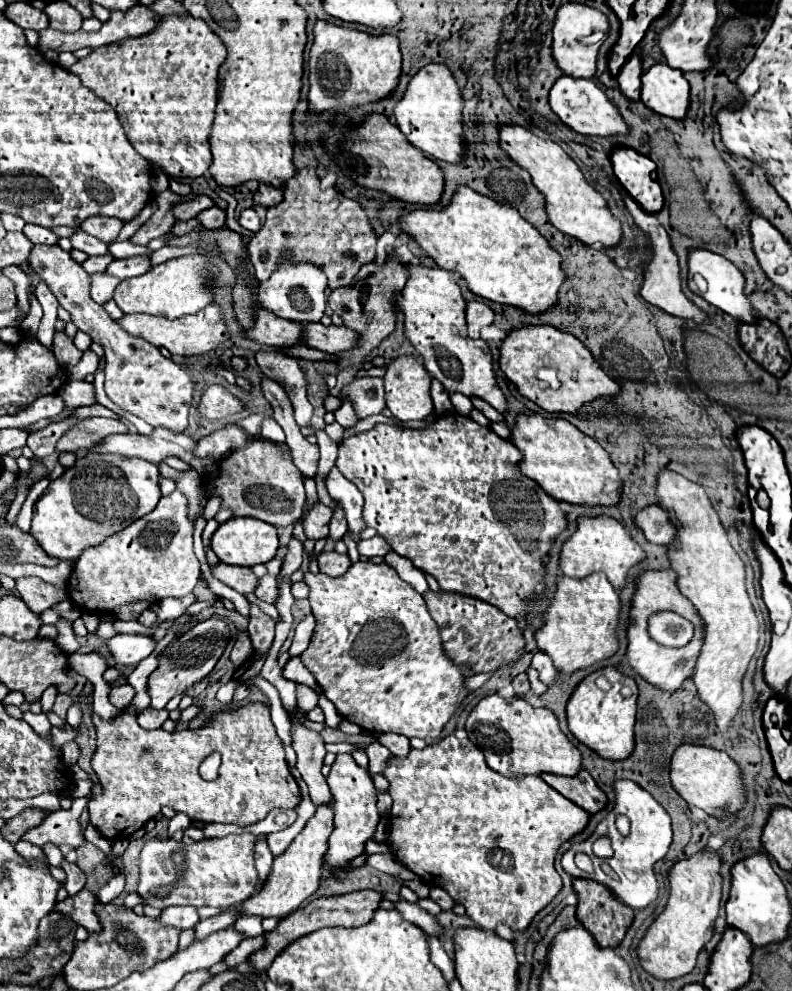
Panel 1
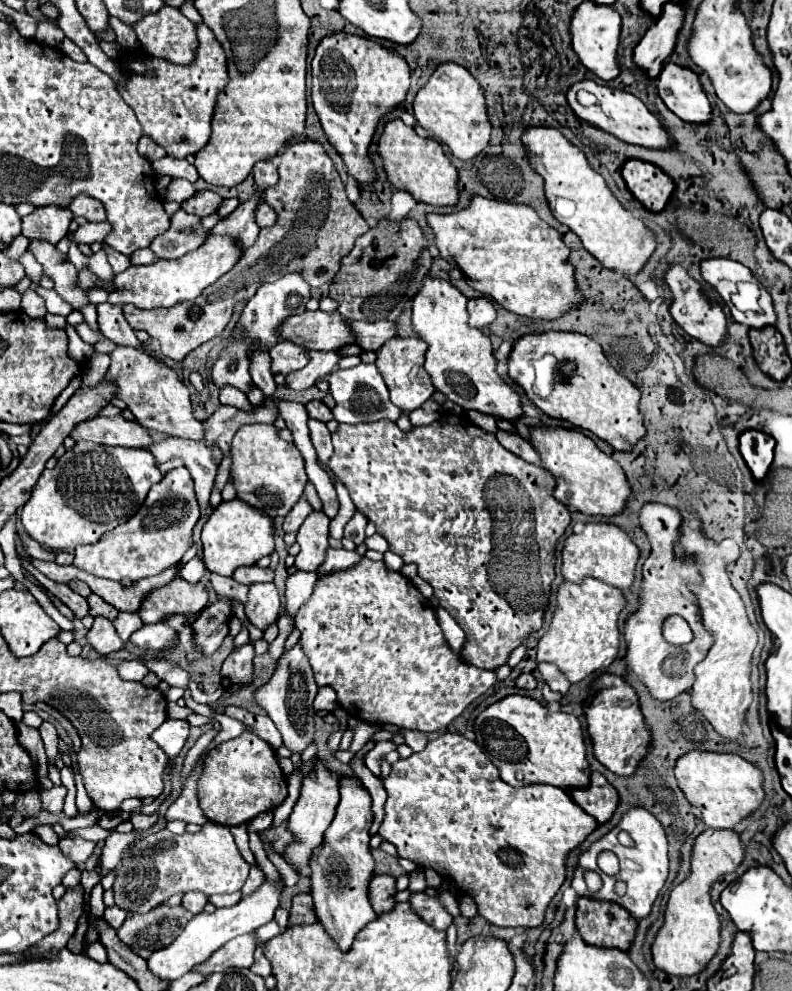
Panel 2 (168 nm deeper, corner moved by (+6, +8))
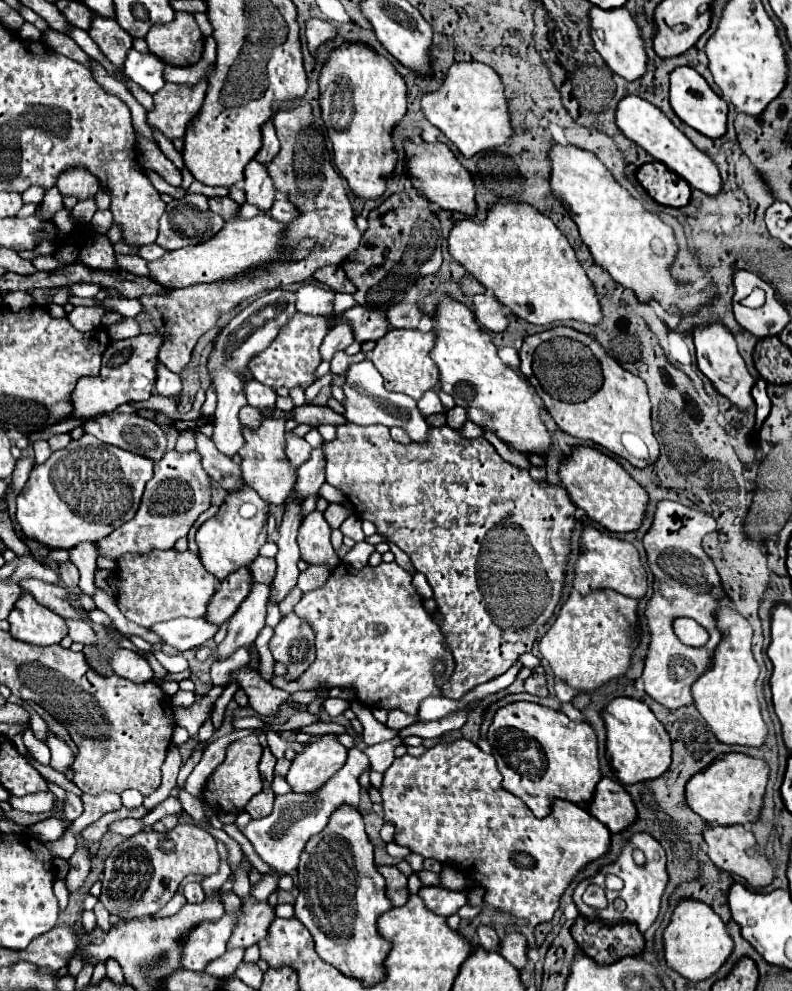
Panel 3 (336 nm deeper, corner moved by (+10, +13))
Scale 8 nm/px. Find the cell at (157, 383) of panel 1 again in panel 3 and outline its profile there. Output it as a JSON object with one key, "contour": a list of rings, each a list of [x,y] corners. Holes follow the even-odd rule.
{"contour":[[[198,427],[194,429],[194,441],[196,453],[202,457],[202,467],[218,485],[222,485],[226,491],[234,491],[244,485],[240,467],[232,463],[232,459],[226,457],[224,453],[218,453],[218,449],[214,449],[214,441],[200,433]]]}

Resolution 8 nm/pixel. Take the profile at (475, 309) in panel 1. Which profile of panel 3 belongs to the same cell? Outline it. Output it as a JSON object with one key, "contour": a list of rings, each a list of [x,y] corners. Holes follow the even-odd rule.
{"contour":[[[478,293],[474,295],[474,307],[476,307],[476,321],[490,329],[490,331],[504,331],[508,325],[508,309],[498,303],[498,299],[492,293]]]}

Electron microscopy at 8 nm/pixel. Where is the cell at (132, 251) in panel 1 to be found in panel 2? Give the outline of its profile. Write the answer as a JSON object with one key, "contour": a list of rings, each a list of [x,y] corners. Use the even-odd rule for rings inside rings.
{"contour":[[[178,210],[170,218],[170,228],[152,240],[150,248],[158,258],[180,258],[182,254],[202,246],[210,234],[202,224],[200,216]]]}

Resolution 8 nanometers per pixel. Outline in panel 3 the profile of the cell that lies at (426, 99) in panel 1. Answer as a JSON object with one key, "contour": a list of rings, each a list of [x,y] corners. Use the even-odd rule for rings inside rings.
{"contour":[[[454,63],[444,83],[422,97],[422,111],[426,119],[450,139],[464,157],[472,157],[478,151],[492,149],[506,143],[512,133],[508,105],[502,93],[498,73],[484,63]]]}

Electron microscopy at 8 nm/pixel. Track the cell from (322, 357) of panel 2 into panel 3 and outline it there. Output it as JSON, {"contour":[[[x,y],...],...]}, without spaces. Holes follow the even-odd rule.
{"contour":[[[346,323],[334,325],[334,329],[328,331],[328,335],[324,337],[324,343],[320,347],[322,361],[330,361],[336,351],[344,351],[348,345],[352,345],[352,341],[354,341],[352,329]]]}

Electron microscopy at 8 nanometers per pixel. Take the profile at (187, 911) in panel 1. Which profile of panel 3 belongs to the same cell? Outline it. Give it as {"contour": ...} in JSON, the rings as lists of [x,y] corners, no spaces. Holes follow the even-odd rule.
{"contour":[[[188,883],[188,885],[184,885],[182,893],[188,899],[188,903],[202,903],[204,901],[204,891],[202,891],[200,883]]]}

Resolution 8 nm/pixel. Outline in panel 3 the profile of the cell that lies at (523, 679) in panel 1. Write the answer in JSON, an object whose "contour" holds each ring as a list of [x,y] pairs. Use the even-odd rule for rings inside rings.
{"contour":[[[534,667],[532,669],[532,675],[524,681],[524,689],[532,695],[538,695],[538,697],[546,697],[548,695],[548,689],[546,689],[546,677],[544,677],[544,667]]]}

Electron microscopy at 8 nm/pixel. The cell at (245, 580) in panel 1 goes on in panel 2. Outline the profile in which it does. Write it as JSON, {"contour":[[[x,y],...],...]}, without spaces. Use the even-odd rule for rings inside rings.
{"contour":[[[250,566],[250,568],[238,568],[232,576],[240,584],[256,584],[256,582],[272,582],[274,580],[274,570],[272,568],[260,568],[260,566]]]}

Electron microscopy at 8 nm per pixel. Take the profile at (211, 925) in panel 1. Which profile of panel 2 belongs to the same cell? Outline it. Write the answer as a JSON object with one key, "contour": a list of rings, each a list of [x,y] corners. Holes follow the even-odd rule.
{"contour":[[[252,866],[250,868],[250,876],[248,876],[248,882],[242,886],[242,896],[254,892],[260,884],[262,884],[262,878],[264,878],[264,872],[260,866]]]}

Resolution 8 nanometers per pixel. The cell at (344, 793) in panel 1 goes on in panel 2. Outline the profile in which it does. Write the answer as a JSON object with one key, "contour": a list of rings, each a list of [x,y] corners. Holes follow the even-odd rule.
{"contour":[[[342,778],[340,780],[340,804],[336,816],[328,830],[324,832],[324,842],[310,856],[310,884],[314,898],[314,912],[318,924],[328,932],[342,952],[352,948],[354,936],[378,914],[374,912],[368,896],[368,884],[374,876],[374,858],[370,854],[370,794],[360,786],[358,780]]]}

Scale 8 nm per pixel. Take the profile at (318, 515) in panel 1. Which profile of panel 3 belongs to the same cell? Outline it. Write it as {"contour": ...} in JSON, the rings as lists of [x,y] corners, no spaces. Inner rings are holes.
{"contour":[[[312,511],[304,517],[298,529],[298,545],[302,559],[308,565],[328,565],[334,569],[340,563],[340,557],[330,543],[330,531],[332,529],[320,511]]]}

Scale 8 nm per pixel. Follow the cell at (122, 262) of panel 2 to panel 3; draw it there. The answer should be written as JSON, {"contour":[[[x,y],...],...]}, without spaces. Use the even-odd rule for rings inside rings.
{"contour":[[[116,253],[116,263],[118,263],[120,269],[124,269],[132,275],[142,275],[142,277],[148,275],[148,263],[138,255],[120,255],[120,253]]]}

